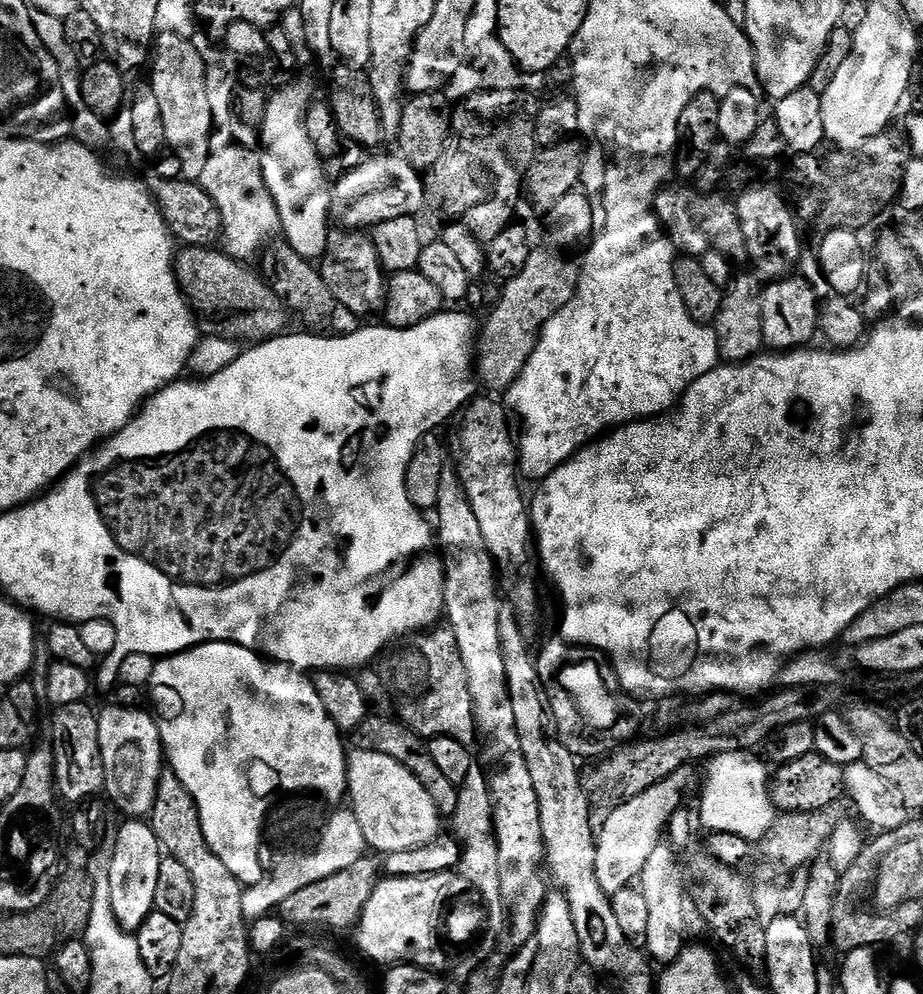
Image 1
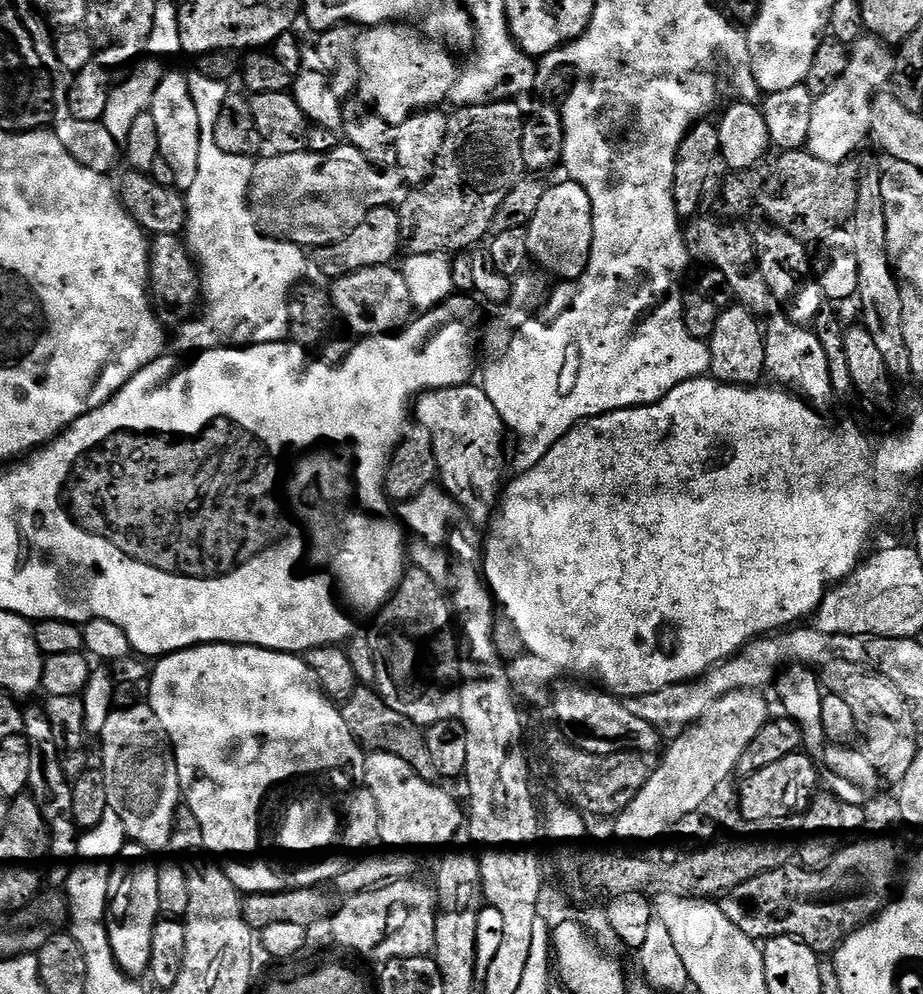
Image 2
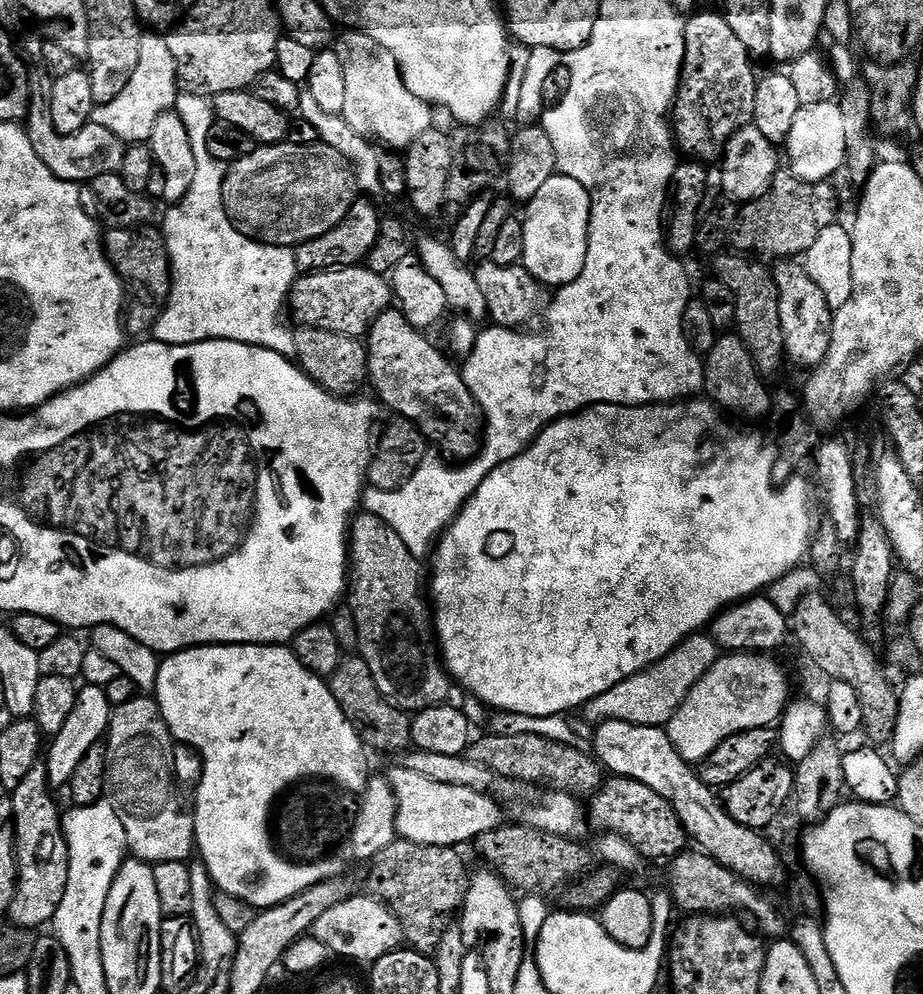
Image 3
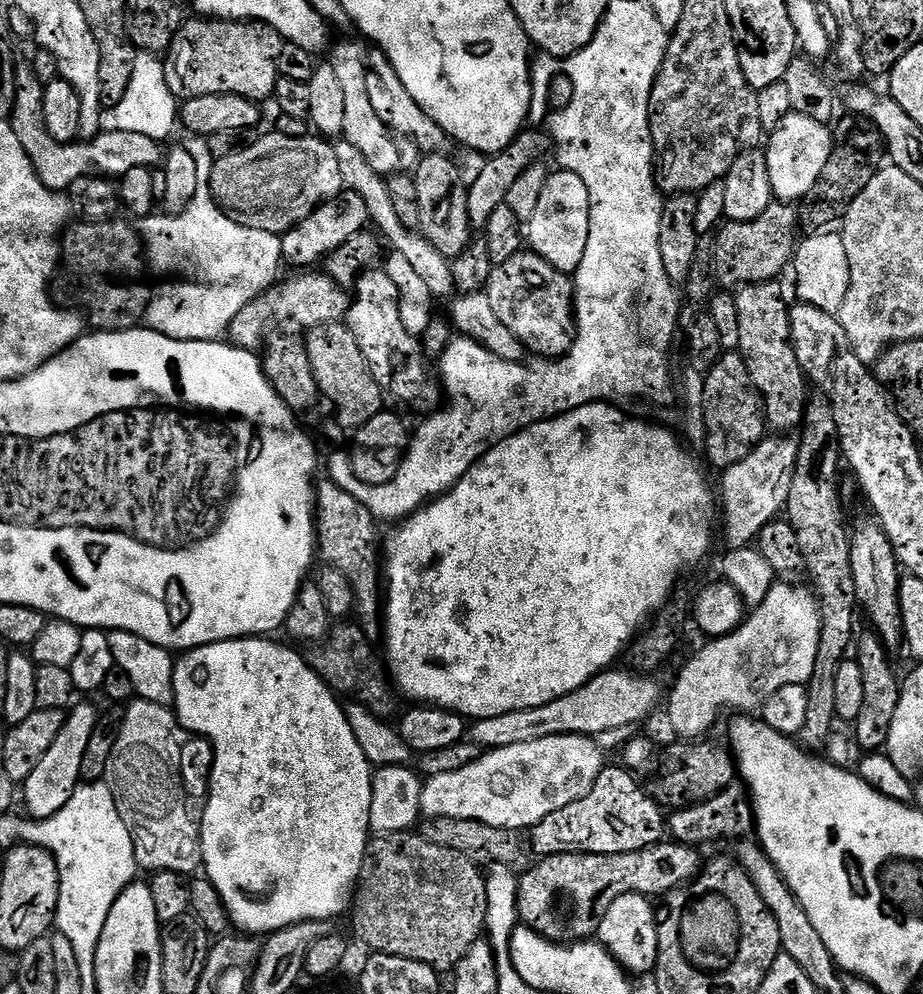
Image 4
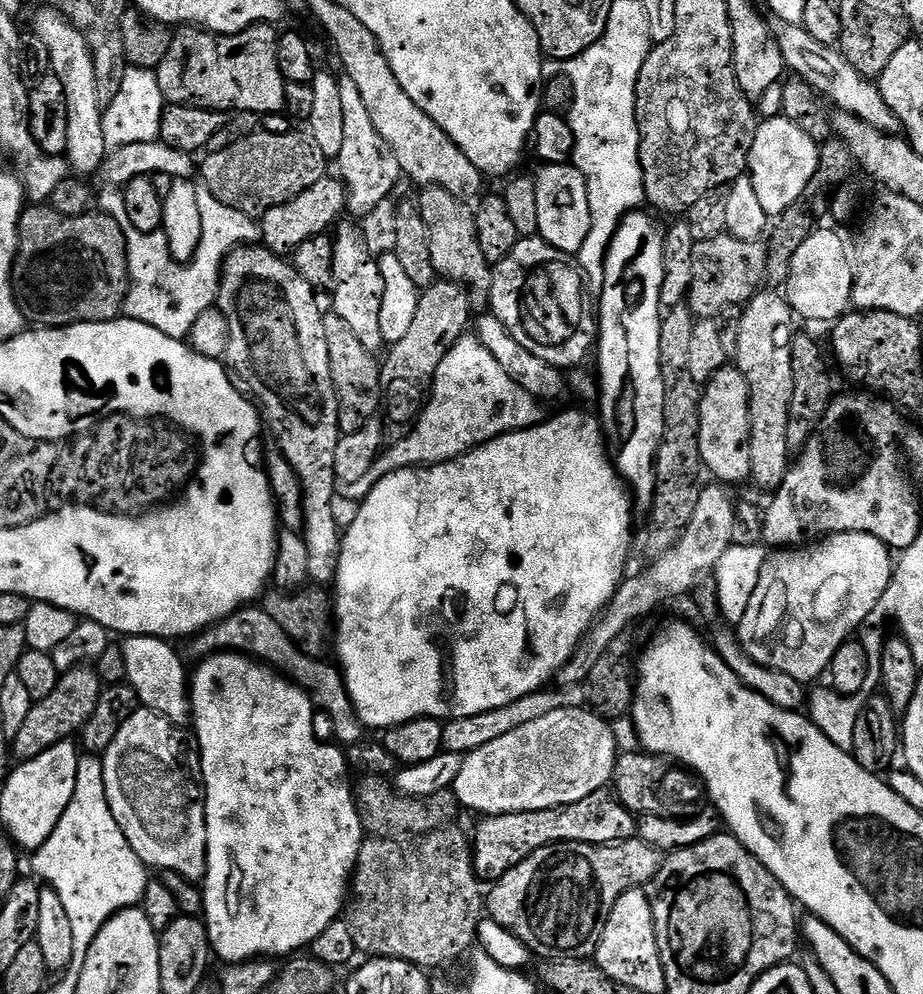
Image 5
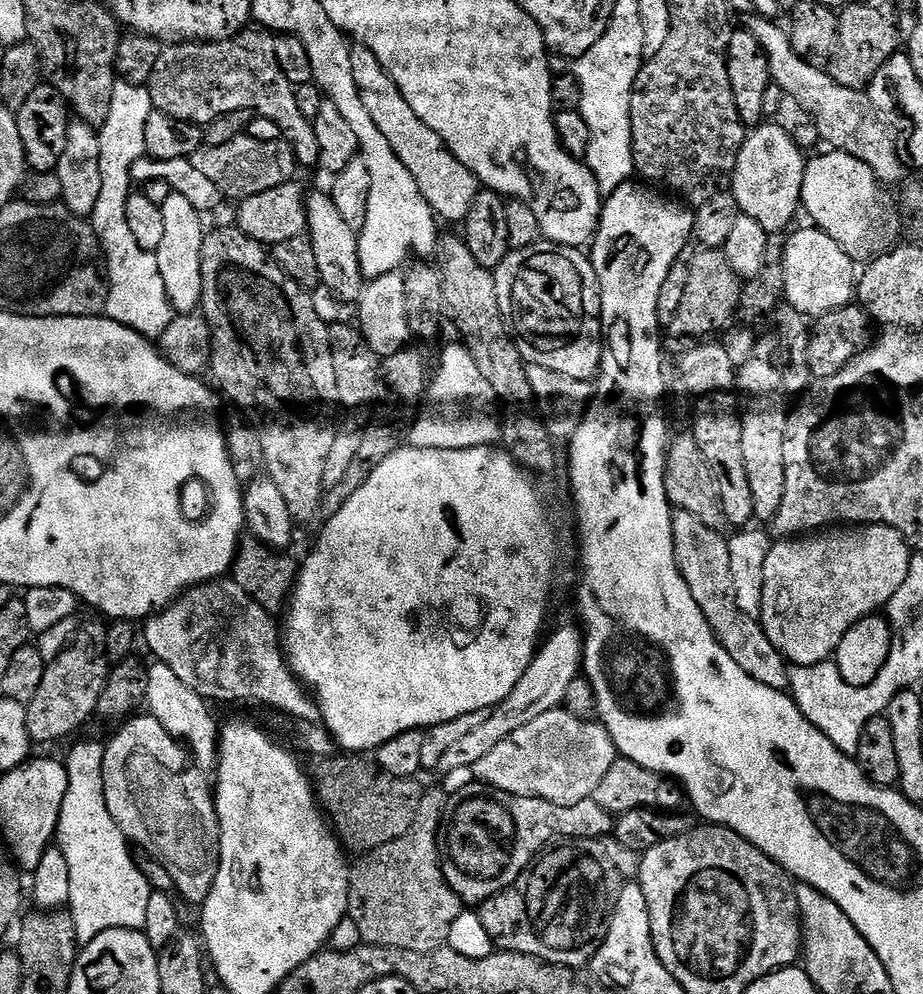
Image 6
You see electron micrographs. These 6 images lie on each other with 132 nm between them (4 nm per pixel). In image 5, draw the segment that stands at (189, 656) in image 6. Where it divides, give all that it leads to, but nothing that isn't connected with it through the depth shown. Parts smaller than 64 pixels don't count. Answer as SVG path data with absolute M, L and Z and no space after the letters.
M245 606L241 608L233 616L228 616L220 623L204 629L191 641L191 644L196 658L207 658L222 652L239 652L267 664L269 668L283 674L311 696L313 705L323 715L324 712L328 715L328 720L332 723L332 732L337 736L335 739L341 745L359 744L365 739L366 729L354 710L348 688L344 685L343 673L339 667L335 663L327 664L327 659L307 656L289 638L286 630L282 630L282 626L278 626L278 622L274 622L274 618L270 618L270 614L264 612L263 607Z

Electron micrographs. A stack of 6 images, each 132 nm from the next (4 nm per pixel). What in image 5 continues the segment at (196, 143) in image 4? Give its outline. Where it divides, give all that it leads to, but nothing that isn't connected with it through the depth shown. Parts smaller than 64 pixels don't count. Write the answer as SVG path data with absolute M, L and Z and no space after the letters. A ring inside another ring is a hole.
M197 181L195 185L204 233L194 258L187 263L174 260L170 252L160 252L160 260L136 260L136 247L149 243L149 233L132 231L123 202L116 202L106 208L107 215L113 216L118 226L122 226L128 243L130 283L123 315L146 326L154 326L154 330L162 330L162 334L175 340L184 340L188 337L194 322L198 322L198 318L202 318L202 314L217 303L220 295L220 271L224 269L224 259L234 249L255 245L260 240L260 226L253 217L218 202L218 198L215 198L210 186L204 181ZM172 272L176 272L176 292L172 292L172 280L168 280Z

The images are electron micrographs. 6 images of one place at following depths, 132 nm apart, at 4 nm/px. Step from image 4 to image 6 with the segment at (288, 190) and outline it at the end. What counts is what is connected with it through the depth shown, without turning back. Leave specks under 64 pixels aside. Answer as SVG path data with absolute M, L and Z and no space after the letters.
M245 134L234 138L234 142L226 142L226 146L205 146L199 148L191 156L194 170L218 186L221 197L233 196L236 202L250 198L254 194L262 194L264 190L274 190L274 186L282 186L293 179L298 170L296 155L291 146L282 138L276 140L259 140L253 134Z

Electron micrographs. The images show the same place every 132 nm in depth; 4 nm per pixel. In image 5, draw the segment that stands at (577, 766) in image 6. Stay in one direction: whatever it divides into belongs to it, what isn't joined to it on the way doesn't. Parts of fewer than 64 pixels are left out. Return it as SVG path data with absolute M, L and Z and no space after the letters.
M587 707L559 708L542 718L534 718L534 722L526 722L526 726L518 726L518 730L510 730L510 734L502 734L502 738L494 738L494 742L486 742L486 746L478 750L467 753L451 791L456 793L456 802L461 809L468 811L469 808L470 811L480 812L484 816L566 808L574 802L582 802L582 798L595 792L603 792L612 783L612 771L618 755L616 736L612 733L612 728L609 721Z

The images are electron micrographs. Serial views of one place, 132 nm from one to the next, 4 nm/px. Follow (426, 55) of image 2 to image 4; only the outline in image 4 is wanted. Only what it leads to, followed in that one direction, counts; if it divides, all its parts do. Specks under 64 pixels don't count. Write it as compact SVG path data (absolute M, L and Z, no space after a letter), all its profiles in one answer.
M352 40L338 44L331 49L330 63L346 98L346 126L343 139L353 144L380 177L411 173L422 153L409 140L397 136L392 129L384 125L382 118L378 118L372 105L373 93L370 91L370 69L366 59L366 48Z

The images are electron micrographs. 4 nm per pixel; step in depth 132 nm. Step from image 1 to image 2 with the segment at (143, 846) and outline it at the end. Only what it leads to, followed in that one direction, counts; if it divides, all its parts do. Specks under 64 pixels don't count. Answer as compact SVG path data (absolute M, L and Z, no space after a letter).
M125 843L108 878L106 923L110 946L114 950L118 966L127 976L133 978L140 978L140 975L143 977L147 973L154 926L162 916L158 906L157 865L151 864L147 858L149 859L142 845Z

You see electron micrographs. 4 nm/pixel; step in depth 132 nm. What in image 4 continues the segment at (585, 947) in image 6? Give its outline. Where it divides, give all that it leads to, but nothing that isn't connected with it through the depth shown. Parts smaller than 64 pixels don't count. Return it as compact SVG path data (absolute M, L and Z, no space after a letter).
M661 842L650 846L646 850L638 850L637 852L631 852L630 854L606 854L605 856L592 856L588 852L563 852L557 856L545 856L537 859L536 865L529 870L528 873L519 877L520 889L518 890L518 911L520 911L520 924L525 928L530 928L538 935L544 937L547 940L555 941L559 945L567 945L569 942L575 941L587 941L589 938L595 937L600 930L600 923L602 918L606 914L606 910L610 910L610 902L614 902L614 898L618 898L622 894L630 894L631 892L644 892L646 890L647 895L652 898L656 896L663 897L665 894L672 891L673 888L679 888L682 884L687 884L693 876L697 875L702 868L702 859L695 847L687 844L677 844L675 842Z

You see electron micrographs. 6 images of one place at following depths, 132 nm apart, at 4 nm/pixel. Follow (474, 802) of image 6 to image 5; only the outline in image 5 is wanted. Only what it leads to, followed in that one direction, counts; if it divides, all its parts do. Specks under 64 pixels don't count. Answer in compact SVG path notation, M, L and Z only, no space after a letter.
M608 790L590 794L582 798L582 802L574 802L566 808L484 816L481 821L471 846L472 866L477 877L484 882L499 880L502 874L547 844L620 844L633 839L638 832L637 817Z

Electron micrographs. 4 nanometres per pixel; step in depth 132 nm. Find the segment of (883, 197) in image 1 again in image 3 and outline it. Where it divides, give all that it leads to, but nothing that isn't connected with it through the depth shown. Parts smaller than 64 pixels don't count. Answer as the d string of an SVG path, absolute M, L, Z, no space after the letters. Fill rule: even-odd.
M777 171L768 193L757 200L747 201L739 209L732 228L730 244L737 253L747 254L761 261L779 262L803 257L818 242L818 234L826 226L837 223L836 192L831 183L807 184L791 171ZM761 256L761 257L760 257Z

